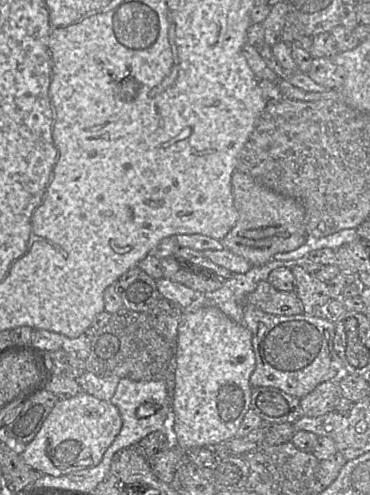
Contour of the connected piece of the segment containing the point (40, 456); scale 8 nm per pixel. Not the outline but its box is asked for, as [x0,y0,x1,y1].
[17,391,122,476]

